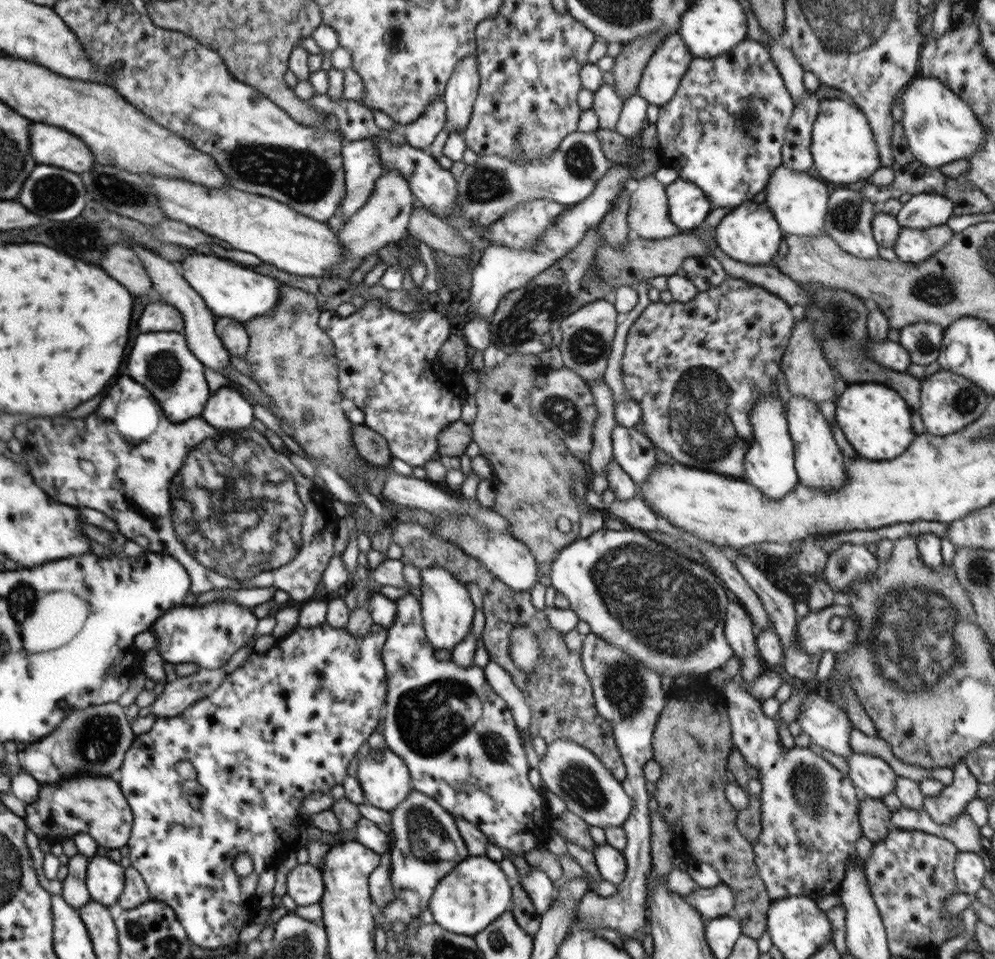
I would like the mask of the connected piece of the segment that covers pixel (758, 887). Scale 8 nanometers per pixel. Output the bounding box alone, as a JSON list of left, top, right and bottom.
[652,694,772,941]

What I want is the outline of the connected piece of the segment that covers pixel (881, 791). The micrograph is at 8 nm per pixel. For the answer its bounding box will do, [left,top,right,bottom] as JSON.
[845,752,898,800]

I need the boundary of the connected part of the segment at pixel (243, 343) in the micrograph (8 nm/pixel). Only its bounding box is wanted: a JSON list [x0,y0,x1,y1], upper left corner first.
[215,316,249,359]

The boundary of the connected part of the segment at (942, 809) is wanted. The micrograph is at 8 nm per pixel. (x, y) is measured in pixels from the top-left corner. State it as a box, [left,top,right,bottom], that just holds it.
[923,760,977,824]

